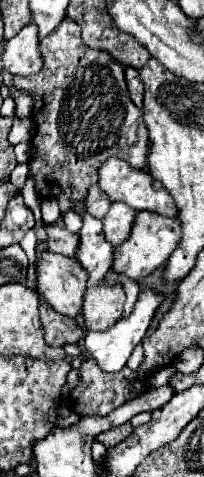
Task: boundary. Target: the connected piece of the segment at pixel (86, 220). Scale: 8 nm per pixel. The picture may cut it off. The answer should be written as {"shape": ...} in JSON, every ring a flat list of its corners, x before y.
{"shape":[[82,201,76,204,75,212,80,215,83,221,83,228,79,232,79,246,75,250,75,260,89,274,87,288,93,288,111,270,113,246,103,236,101,220,95,220,93,216,89,216]]}

